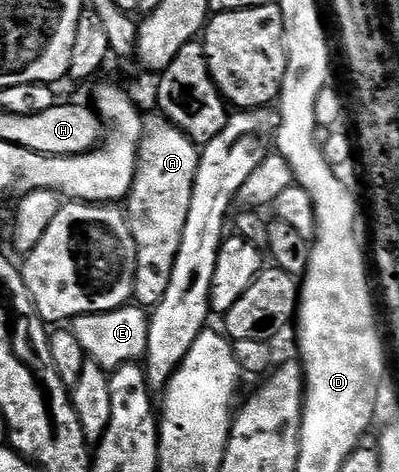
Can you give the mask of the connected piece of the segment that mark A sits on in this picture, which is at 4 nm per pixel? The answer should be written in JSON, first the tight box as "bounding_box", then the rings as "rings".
{"bounding_box":[127,115,200,307],"rings":[[[160,115],[144,118],[141,147],[137,150],[137,174],[133,176],[133,186],[127,198],[127,216],[137,252],[133,301],[142,307],[156,307],[167,292],[167,283],[171,283],[171,267],[175,267],[175,255],[179,255],[179,242],[183,239],[187,210],[191,208],[191,187],[195,183],[200,158],[197,142],[176,129],[168,119]]]}

